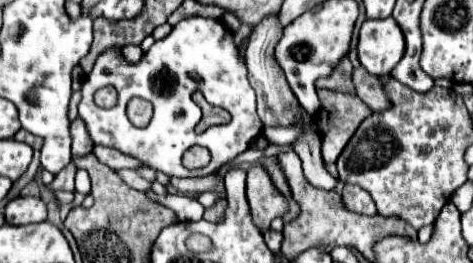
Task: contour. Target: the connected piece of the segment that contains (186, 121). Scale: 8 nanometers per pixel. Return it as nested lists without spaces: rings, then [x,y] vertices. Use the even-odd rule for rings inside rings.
[[[189,17],[177,23],[165,39],[155,41],[139,63],[127,63],[119,47],[101,53],[91,75],[83,83],[79,117],[85,121],[95,145],[113,147],[169,177],[203,177],[215,173],[221,165],[249,149],[251,141],[263,129],[256,111],[255,91],[251,89],[247,75],[247,66],[235,47],[233,33],[219,19]],[[107,85],[117,89],[117,103],[109,109],[95,105],[95,93]],[[195,91],[201,91],[209,103],[225,103],[231,121],[227,125],[209,127],[205,133],[195,133],[195,125],[201,119],[199,113],[193,113],[191,95]],[[131,97],[141,97],[153,103],[153,117],[145,129],[135,127],[127,119],[125,107]],[[193,145],[207,147],[211,151],[211,163],[203,169],[189,171],[181,165],[181,159]]]

